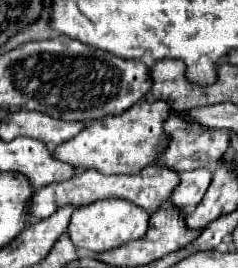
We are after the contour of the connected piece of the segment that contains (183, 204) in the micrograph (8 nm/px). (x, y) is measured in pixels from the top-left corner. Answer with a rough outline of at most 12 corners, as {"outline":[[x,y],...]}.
{"outline":[[209,169],[183,171],[169,203],[187,215],[211,183]]}

